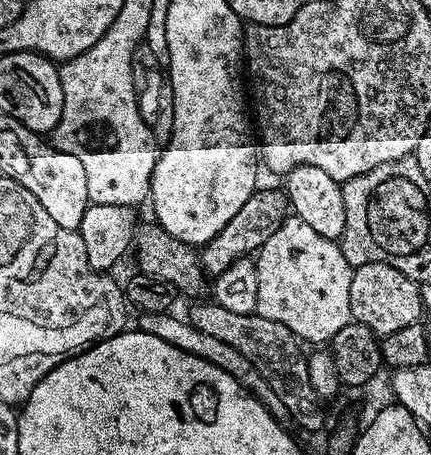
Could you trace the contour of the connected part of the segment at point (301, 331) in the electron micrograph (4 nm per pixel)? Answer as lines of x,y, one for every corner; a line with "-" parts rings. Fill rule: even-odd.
290,215
281,223
279,230
275,230
275,234
271,234
267,242
263,242
255,259
259,274
256,315
271,318
271,322
283,322
283,326
294,332
298,340
310,340
313,346
324,345
321,344
324,340
325,343
332,341
333,336
351,322
351,278
354,269
347,262
347,258
343,258
338,241
315,234
315,230
307,226
307,222

